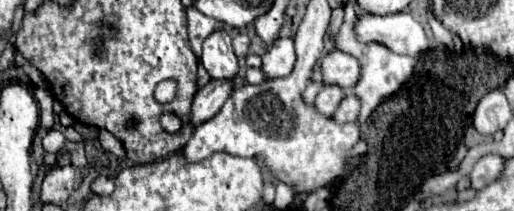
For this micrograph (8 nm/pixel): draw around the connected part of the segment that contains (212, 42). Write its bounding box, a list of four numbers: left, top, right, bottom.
[202,30,238,78]

